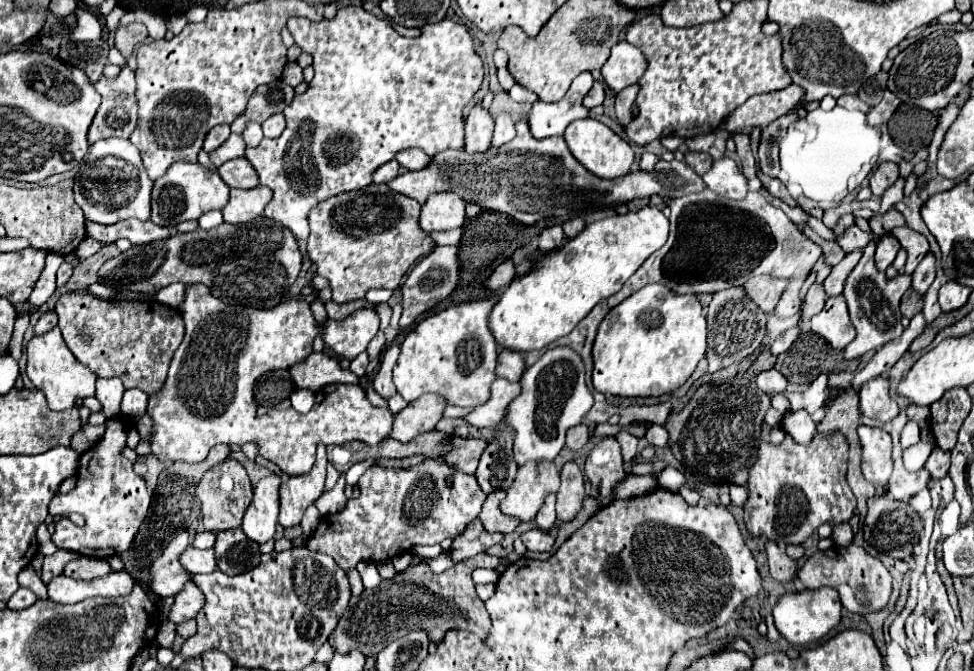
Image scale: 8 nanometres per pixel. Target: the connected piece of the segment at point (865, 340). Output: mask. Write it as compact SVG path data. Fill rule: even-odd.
M876 243L866 245L866 249L862 251L862 259L852 269L852 273L846 277L844 293L842 293L846 297L846 301L848 301L850 319L852 319L854 327L856 327L856 331L858 331L858 337L844 349L844 353L856 355L856 357L862 357L866 351L880 349L888 341L900 337L900 333L904 331L902 323L900 323L902 315L900 315L898 303L900 303L902 295L908 291L908 287L912 283L912 277L906 275L906 273L900 273L896 279L888 281L886 275L882 271L878 271L876 265L874 265L874 251L876 251ZM878 327L884 327L886 331L882 331Z

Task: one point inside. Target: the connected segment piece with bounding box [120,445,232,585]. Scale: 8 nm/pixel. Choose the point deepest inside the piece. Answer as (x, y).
(174, 508)

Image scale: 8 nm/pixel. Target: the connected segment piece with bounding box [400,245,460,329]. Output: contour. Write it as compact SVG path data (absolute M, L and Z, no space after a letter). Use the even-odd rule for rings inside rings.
M450 245L450 247L434 247L408 275L404 287L402 287L402 317L400 317L400 327L406 329L408 325L414 323L414 319L422 313L426 313L428 309L432 309L434 305L438 305L440 301L444 301L458 285L460 279L460 265L458 265L458 245Z

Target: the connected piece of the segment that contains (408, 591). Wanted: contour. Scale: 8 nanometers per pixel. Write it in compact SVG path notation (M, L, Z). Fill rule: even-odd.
M480 553L456 563L454 569L446 569L440 575L432 573L426 561L414 563L406 571L396 573L390 581L382 581L380 587L352 597L338 627L328 637L328 643L342 655L350 653L352 649L358 649L364 655L376 655L398 637L398 631L408 633L412 629L426 629L430 639L438 643L448 629L458 627L452 617L460 617L460 629L472 631L482 643L486 643L492 625L488 611L484 609L484 601L480 601L480 597L474 593L472 571L481 567L495 569L503 560L502 557Z

